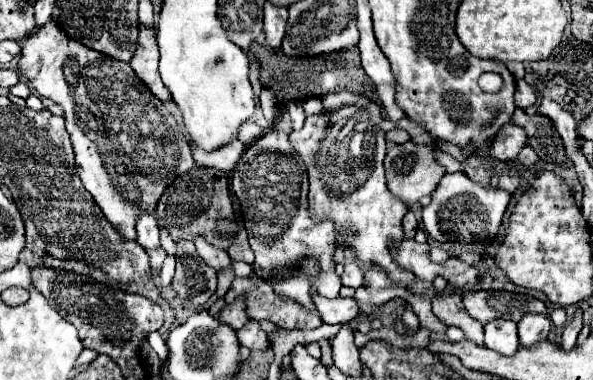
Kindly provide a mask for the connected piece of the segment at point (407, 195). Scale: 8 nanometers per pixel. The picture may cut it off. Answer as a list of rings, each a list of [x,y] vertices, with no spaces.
[[[403,143],[393,145],[385,155],[385,169],[387,169],[387,185],[393,195],[401,197],[405,203],[417,203],[421,197],[431,195],[435,191],[439,179],[447,173],[445,167],[437,161],[433,145],[419,145],[419,143]]]

